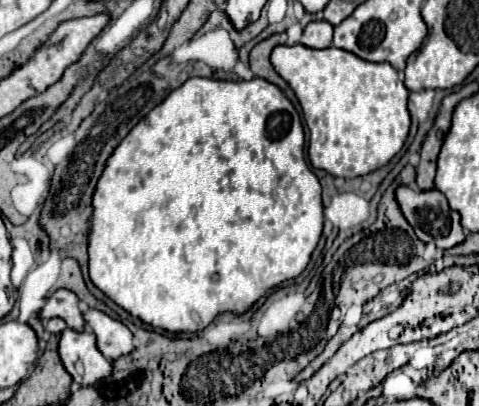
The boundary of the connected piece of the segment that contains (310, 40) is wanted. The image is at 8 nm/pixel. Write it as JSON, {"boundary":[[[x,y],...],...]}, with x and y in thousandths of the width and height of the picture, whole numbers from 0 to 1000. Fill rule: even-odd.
{"boundary":[[[649,52],[628,91],[628,111],[649,121],[683,121],[691,116],[695,67],[683,52]]]}

